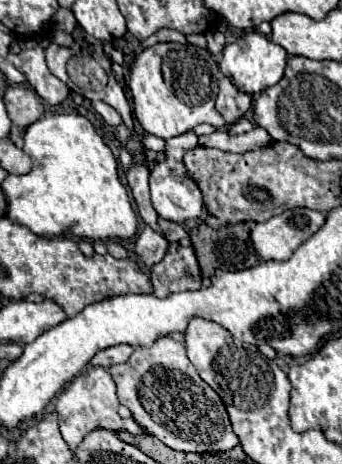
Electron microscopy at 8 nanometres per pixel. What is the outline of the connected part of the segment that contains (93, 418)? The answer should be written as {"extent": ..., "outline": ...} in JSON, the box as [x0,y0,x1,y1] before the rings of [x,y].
{"extent":[55,368,145,448],"outline":[[[89,368],[87,372],[75,376],[55,400],[55,412],[59,416],[59,430],[71,448],[75,448],[83,440],[85,434],[89,434],[91,430],[97,430],[97,428],[105,428],[105,430],[113,430],[113,432],[125,430],[135,436],[145,434],[145,430],[135,420],[121,418],[117,414],[117,408],[119,408],[119,400],[117,400],[115,380],[107,368]]]}

